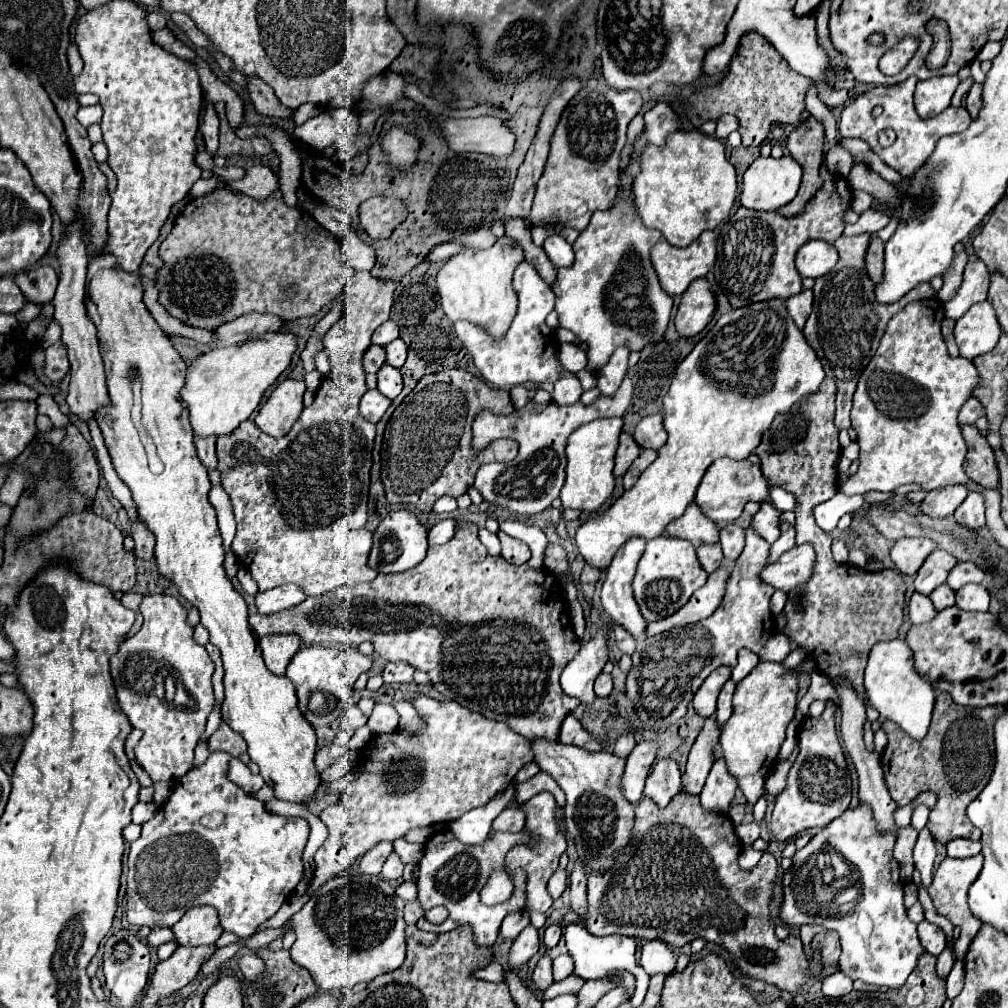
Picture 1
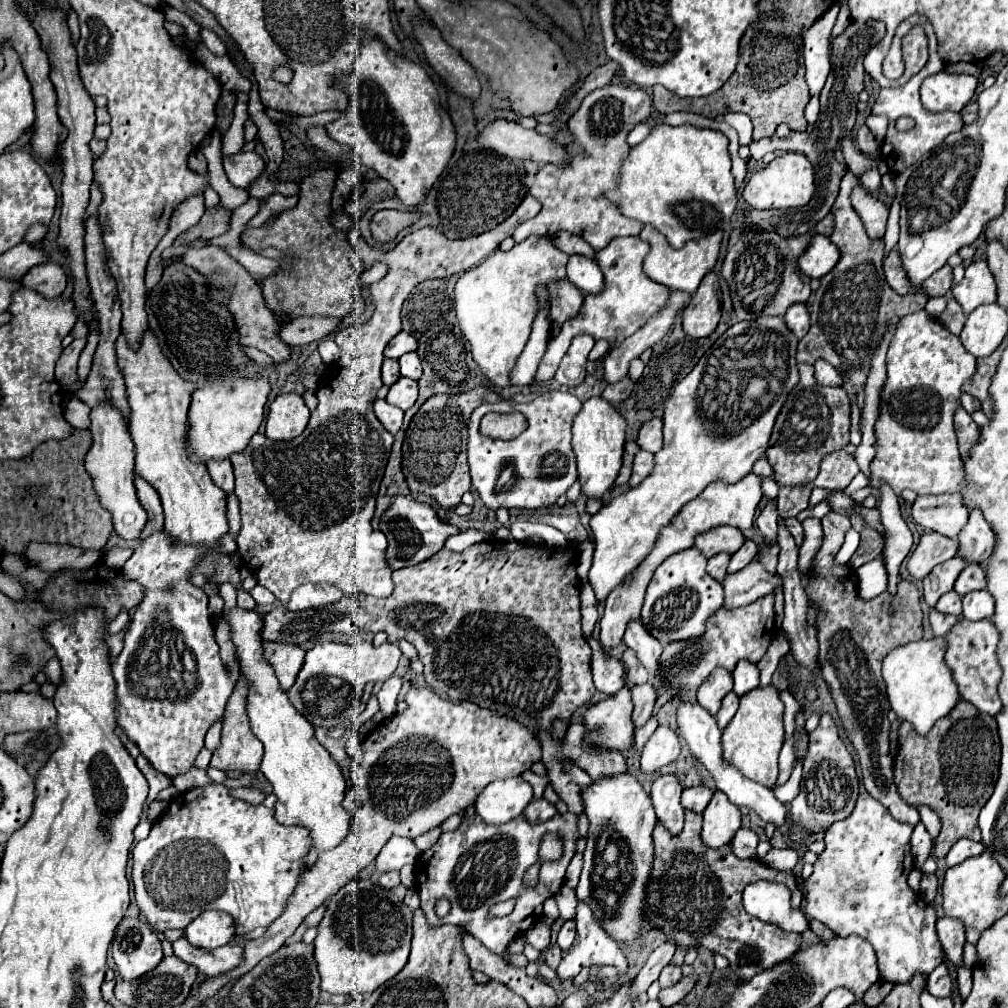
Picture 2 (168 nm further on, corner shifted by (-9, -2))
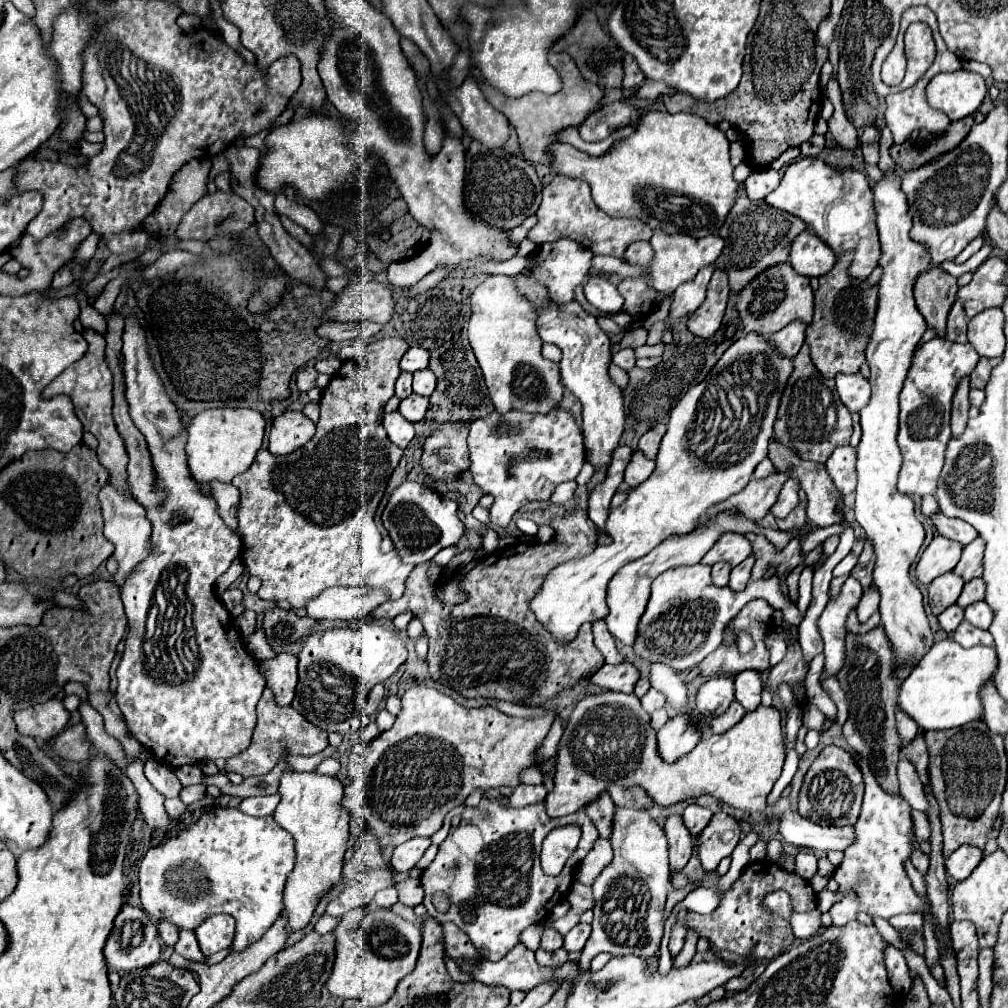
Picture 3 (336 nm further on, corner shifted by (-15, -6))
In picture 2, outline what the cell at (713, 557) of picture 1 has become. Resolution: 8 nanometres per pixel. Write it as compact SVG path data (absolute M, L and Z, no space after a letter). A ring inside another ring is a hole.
M718 553L718 555L710 557L710 559L708 559L708 573L710 573L716 581L722 581L722 579L726 577L728 561L730 561L730 555L728 555L728 553Z

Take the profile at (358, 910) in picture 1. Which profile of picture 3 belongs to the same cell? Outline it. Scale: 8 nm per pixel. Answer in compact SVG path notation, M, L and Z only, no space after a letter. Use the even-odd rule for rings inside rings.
M374 909L366 913L360 931L344 925L342 919L340 925L334 929L334 935L336 961L326 987L334 997L358 999L366 1007L378 1007L392 997L400 979L414 971L422 945L422 931L390 909Z

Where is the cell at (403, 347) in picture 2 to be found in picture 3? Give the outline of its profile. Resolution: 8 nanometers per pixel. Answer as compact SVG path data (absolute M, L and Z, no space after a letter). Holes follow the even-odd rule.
M410 347L406 351L406 355L402 357L402 361L400 361L400 367L402 367L402 371L414 373L414 371L426 369L428 359L430 359L430 355L428 355L428 351L424 347Z

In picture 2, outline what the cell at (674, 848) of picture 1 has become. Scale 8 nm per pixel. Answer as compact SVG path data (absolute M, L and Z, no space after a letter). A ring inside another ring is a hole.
M684 811L684 829L678 837L670 837L662 829L662 821L654 827L654 865L646 885L646 925L662 931L668 941L684 951L706 947L718 951L730 961L732 971L748 981L756 973L766 971L802 949L802 935L786 933L774 923L750 917L742 907L742 891L746 885L766 879L784 883L792 891L792 905L800 907L802 891L792 871L776 871L758 859L738 859L730 843L722 849L706 849L702 845L702 813Z

